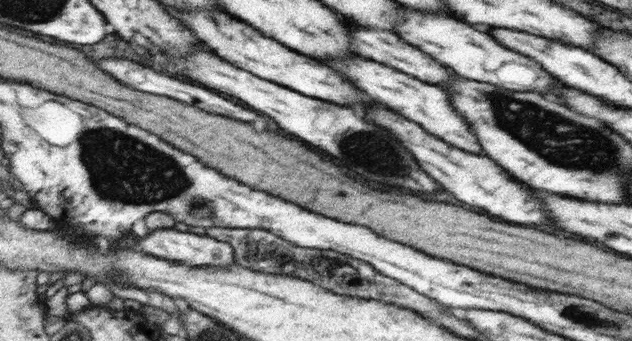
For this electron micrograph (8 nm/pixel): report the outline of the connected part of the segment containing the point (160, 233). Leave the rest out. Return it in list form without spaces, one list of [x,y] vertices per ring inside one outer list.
[[[156,229],[148,233],[144,239],[138,239],[136,249],[152,253],[156,257],[168,257],[174,261],[184,261],[188,265],[230,265],[234,263],[234,251],[230,243],[218,241],[208,235],[196,235],[188,231],[178,231],[178,229]]]

